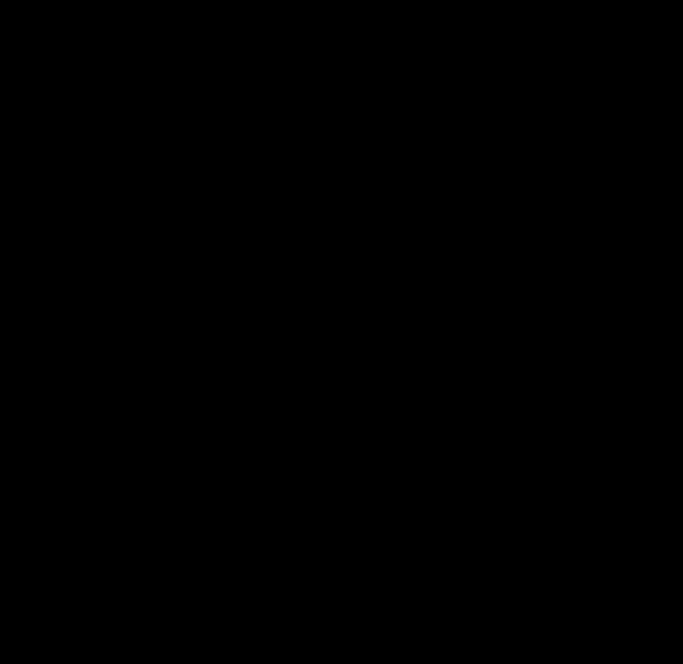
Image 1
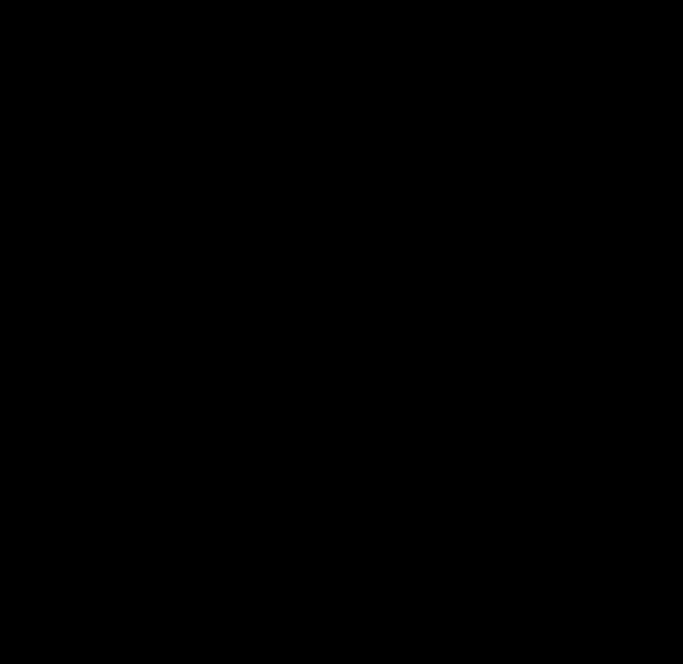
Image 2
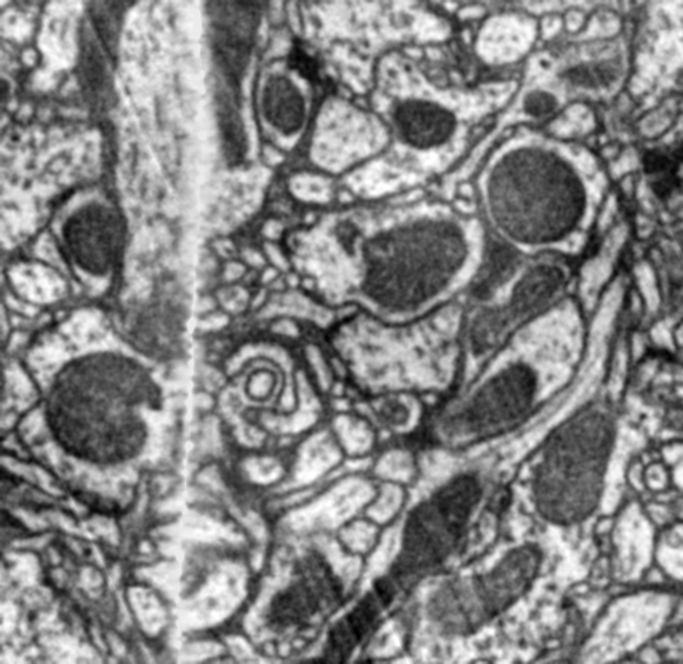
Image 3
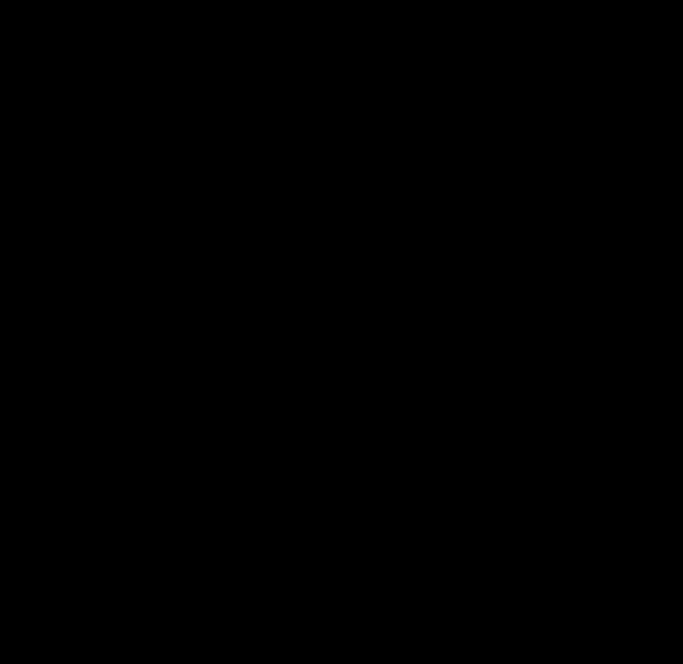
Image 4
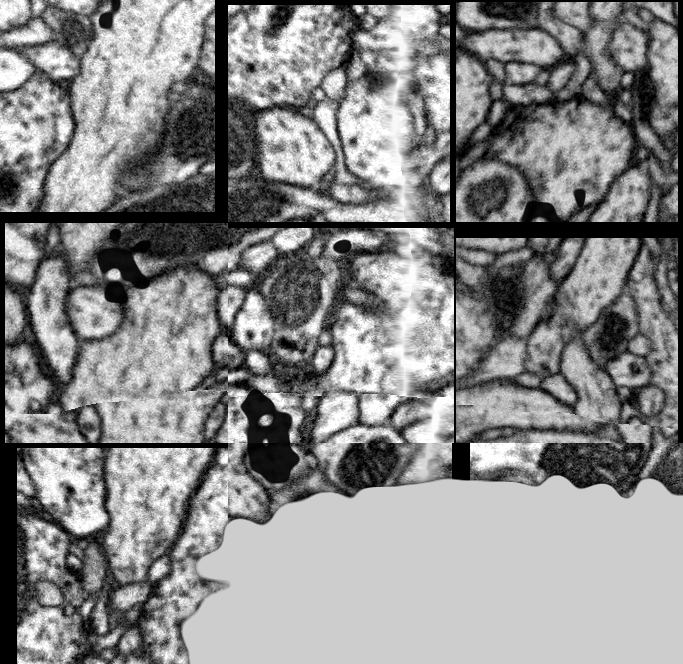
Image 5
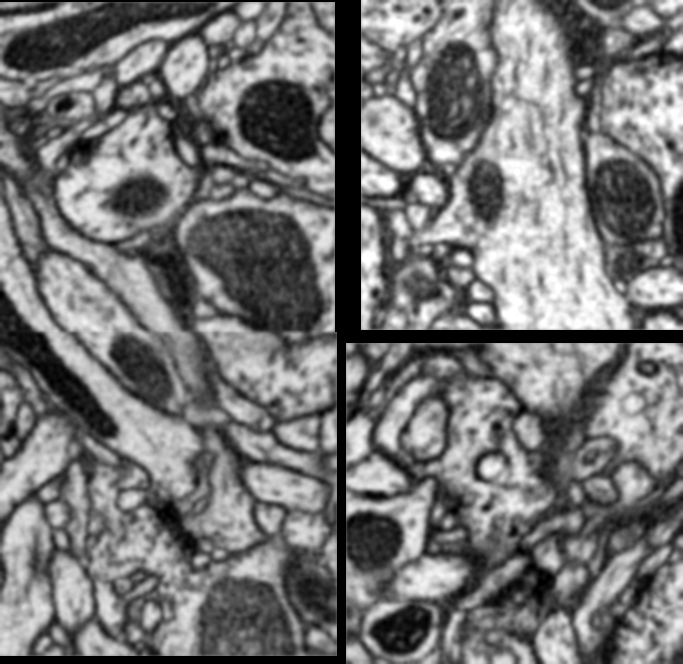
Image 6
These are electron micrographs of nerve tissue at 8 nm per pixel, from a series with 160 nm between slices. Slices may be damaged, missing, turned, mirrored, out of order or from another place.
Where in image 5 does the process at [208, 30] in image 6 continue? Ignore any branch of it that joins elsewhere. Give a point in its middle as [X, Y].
[530, 45]

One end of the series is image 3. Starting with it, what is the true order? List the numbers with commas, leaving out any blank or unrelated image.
3, 6, 5

